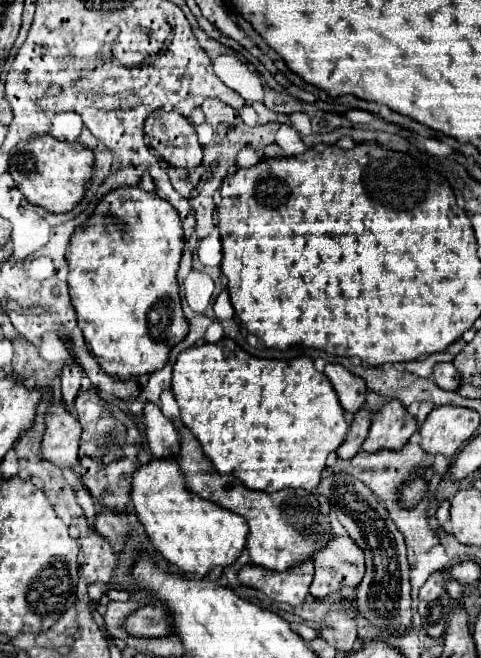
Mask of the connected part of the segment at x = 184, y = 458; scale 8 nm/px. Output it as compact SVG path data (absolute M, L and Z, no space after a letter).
M172 420L178 436L180 436L180 452L174 458L180 466L180 472L186 478L186 486L198 494L200 498L206 498L218 506L224 506L236 514L240 514L248 522L248 540L246 540L246 550L250 552L250 560L258 566L270 568L270 570L286 570L288 566L300 564L304 558L312 556L320 542L332 534L328 518L320 514L318 498L312 496L308 490L302 488L284 488L274 494L262 492L262 490L252 490L244 486L238 478L234 476L222 476L216 474L208 458L200 454L200 446L194 438L194 434L178 420Z

